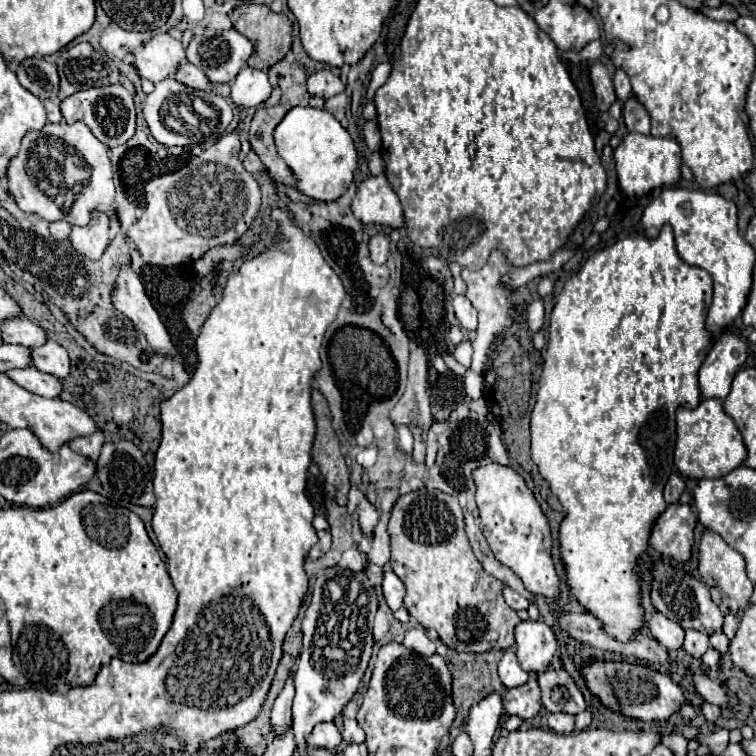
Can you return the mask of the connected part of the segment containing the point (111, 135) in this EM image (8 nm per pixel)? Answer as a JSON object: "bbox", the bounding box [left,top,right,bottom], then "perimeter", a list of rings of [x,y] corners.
{"bbox":[60,84,136,148],"perimeter":[[[122,84],[104,86],[104,88],[90,88],[90,90],[76,92],[76,94],[72,94],[72,96],[62,100],[60,110],[62,110],[62,116],[64,116],[66,124],[84,122],[92,130],[92,134],[102,144],[106,144],[108,148],[126,144],[134,136],[134,130],[136,130],[134,98]]]}

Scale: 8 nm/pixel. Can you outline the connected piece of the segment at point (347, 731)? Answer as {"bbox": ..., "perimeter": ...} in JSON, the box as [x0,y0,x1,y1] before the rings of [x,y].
{"bbox":[342,718,366,744],"perimeter":[[[344,718],[344,730],[342,730],[342,736],[344,736],[344,740],[348,742],[348,744],[360,744],[360,742],[364,742],[364,738],[366,738],[366,734],[364,734],[364,730],[358,726],[358,722],[356,720],[350,720],[350,718]]]}

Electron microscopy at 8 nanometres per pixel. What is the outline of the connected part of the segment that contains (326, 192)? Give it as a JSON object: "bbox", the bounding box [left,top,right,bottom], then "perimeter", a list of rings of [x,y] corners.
{"bbox":[274,106,358,202],"perimeter":[[[294,106],[276,126],[274,142],[280,158],[292,170],[298,190],[308,198],[318,202],[336,202],[352,184],[358,164],[354,140],[328,110]]]}

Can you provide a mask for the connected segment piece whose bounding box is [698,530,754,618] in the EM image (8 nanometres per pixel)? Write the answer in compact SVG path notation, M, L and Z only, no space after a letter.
M704 530L702 540L698 544L698 560L700 560L700 574L708 586L714 586L720 590L724 608L730 610L736 618L744 612L744 608L750 604L750 596L754 590L754 582L744 572L744 558L740 552L730 548L718 534Z

